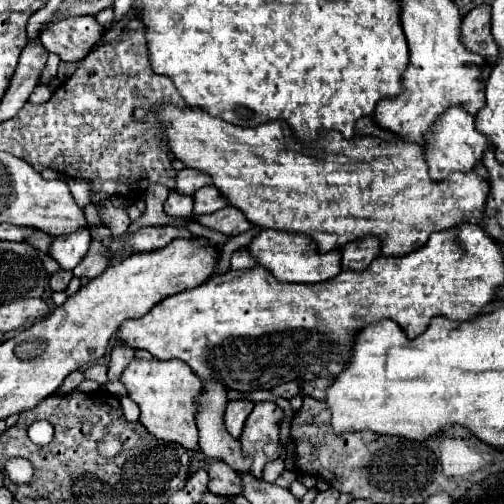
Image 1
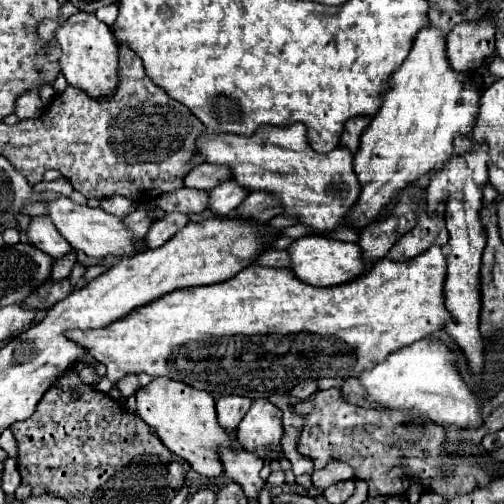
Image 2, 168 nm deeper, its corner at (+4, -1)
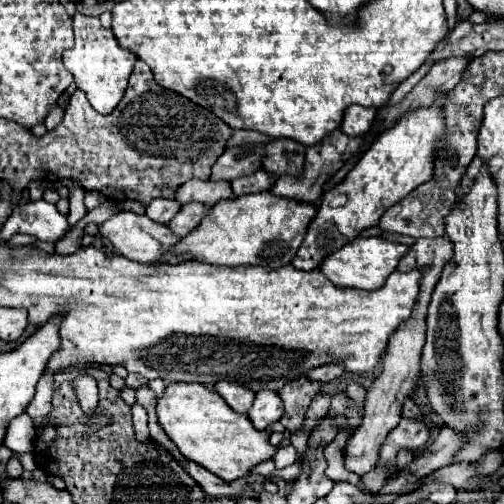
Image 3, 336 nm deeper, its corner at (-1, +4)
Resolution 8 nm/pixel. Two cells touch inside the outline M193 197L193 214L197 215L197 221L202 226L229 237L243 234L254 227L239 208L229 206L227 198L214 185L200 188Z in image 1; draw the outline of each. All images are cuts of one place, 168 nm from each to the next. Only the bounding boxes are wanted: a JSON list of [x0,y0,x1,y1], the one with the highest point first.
[[193,185,229,216],[197,206,254,237]]

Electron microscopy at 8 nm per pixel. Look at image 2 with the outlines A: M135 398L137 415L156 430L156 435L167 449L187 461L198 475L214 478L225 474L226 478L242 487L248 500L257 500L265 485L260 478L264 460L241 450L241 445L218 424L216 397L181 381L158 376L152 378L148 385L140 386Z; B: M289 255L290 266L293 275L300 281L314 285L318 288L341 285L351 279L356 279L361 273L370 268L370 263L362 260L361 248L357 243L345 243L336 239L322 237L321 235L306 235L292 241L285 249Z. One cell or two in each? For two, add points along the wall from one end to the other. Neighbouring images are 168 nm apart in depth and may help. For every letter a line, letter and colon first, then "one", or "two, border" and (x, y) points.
A: two, border (240, 449), (221, 446), (216, 451), (223, 473)
B: one

